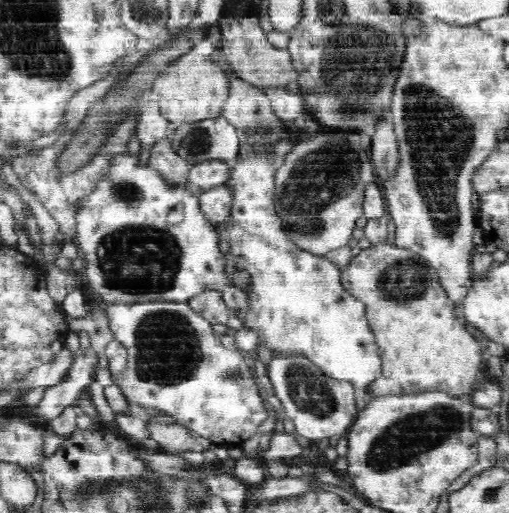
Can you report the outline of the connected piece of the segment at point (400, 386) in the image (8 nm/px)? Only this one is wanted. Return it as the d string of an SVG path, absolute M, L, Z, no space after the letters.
M381 242L371 245L369 248L357 250L355 257L350 263L342 269L342 282L343 287L351 293L353 297L356 297L364 305L364 317L369 321L369 327L375 335L375 343L379 352L381 360L381 373L375 381L371 381L367 387L365 387L364 395L366 399L378 398L386 396L391 393L415 393L415 391L437 389L439 391L449 394L449 396L462 398L464 394L467 394L471 389L471 385L480 377L482 368L481 355L484 349L484 344L481 339L475 337L463 324L461 324L453 316L453 302L449 299L449 296L445 293L443 286L437 279L435 269L433 269L427 262L425 262L418 254L415 254L409 249L405 249L394 244L387 244Z

